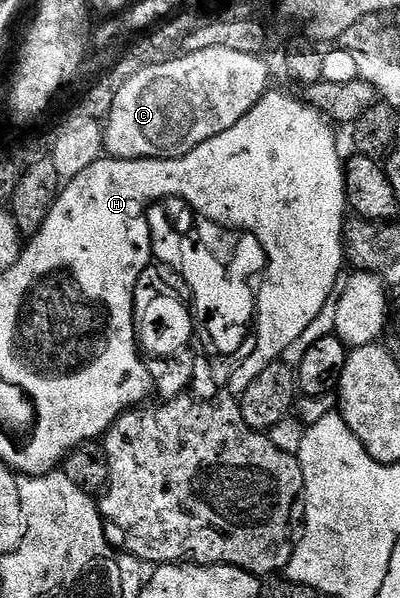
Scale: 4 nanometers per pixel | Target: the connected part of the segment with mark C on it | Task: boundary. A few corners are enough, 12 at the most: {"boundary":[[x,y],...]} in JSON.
{"boundary":[[261,55],[141,67],[104,120],[104,154],[178,159],[270,90]]}

